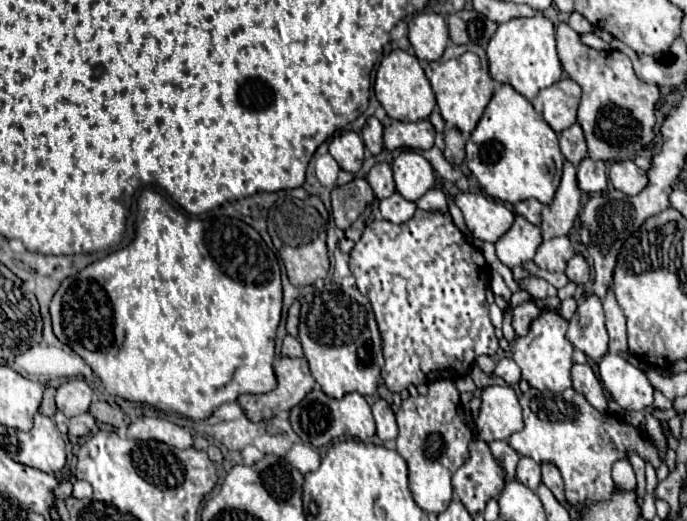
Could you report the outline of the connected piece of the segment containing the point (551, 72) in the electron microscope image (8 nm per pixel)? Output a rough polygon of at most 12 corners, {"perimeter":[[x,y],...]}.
{"perimeter":[[542,12],[502,22],[490,76],[528,100],[562,78]]}

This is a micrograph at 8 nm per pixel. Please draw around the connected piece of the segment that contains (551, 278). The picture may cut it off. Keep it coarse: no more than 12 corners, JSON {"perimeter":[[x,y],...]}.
{"perimeter":[[542,272],[538,276],[548,280],[554,288],[568,284],[566,274],[558,272]]}

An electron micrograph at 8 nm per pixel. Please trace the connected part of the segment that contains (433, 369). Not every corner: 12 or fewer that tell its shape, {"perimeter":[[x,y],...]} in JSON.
{"perimeter":[[448,212],[350,252],[392,392],[494,356],[490,266]]}

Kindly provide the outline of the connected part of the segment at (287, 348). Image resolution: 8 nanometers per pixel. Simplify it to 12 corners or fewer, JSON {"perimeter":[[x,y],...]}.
{"perimeter":[[286,334],[282,356],[300,358],[302,346],[298,338]]}

